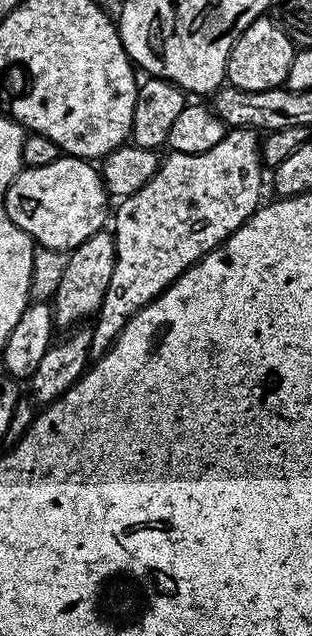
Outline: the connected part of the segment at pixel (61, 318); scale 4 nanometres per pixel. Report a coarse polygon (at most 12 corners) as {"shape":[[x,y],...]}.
{"shape":[[94,233],[68,252],[53,298],[67,331],[98,314],[115,239]]}

